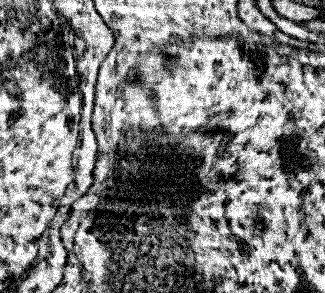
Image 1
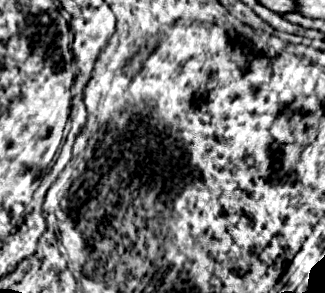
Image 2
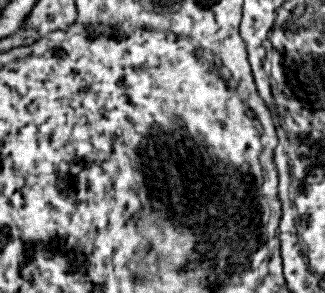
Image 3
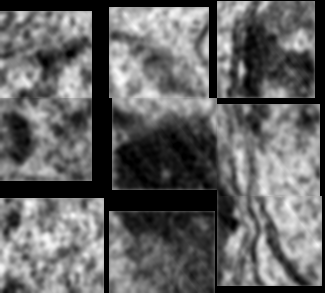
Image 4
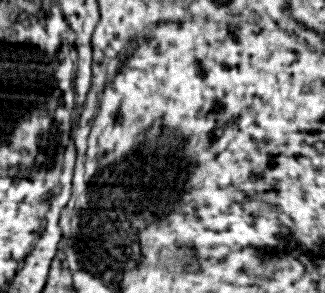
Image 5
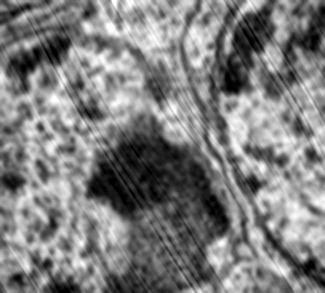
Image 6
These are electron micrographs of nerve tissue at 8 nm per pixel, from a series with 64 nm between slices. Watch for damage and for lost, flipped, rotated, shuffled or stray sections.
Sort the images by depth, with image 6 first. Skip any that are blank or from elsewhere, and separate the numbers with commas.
6, 2, 1, 4, 3, 5

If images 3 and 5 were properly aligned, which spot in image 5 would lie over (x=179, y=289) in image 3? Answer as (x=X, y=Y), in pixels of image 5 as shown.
(x=150, y=283)

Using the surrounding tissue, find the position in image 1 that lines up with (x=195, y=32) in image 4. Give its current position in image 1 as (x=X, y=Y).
(x=113, y=21)

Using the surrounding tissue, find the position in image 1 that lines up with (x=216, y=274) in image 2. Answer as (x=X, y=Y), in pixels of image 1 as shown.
(x=240, y=286)

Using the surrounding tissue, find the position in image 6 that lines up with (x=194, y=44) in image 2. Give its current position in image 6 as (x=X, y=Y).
(x=99, y=59)

